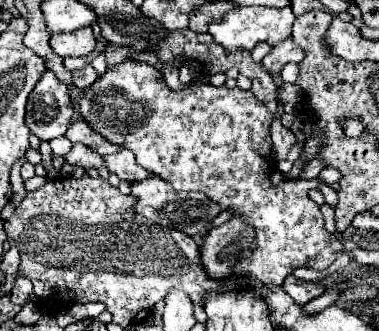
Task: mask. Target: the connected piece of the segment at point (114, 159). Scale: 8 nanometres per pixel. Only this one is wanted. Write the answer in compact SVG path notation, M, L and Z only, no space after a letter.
M122 150L118 154L110 154L106 156L106 164L108 164L108 172L112 174L118 174L120 180L130 180L130 182L138 182L138 180L144 180L144 178L150 178L154 176L152 172L148 172L146 168L142 168L134 154L130 150Z

